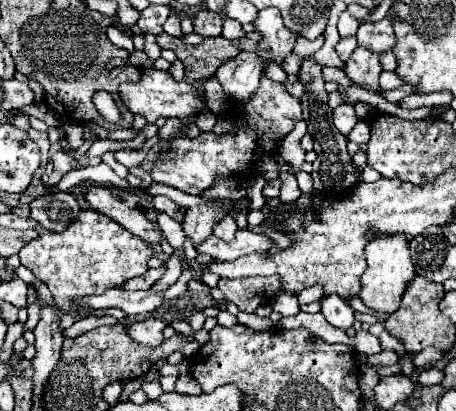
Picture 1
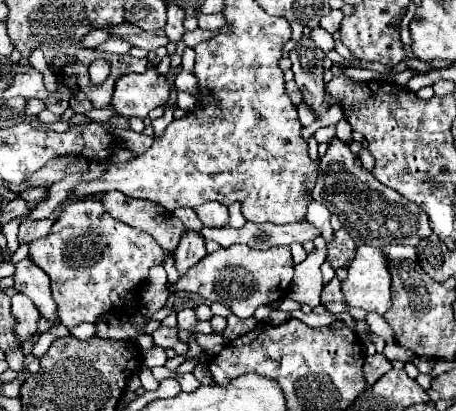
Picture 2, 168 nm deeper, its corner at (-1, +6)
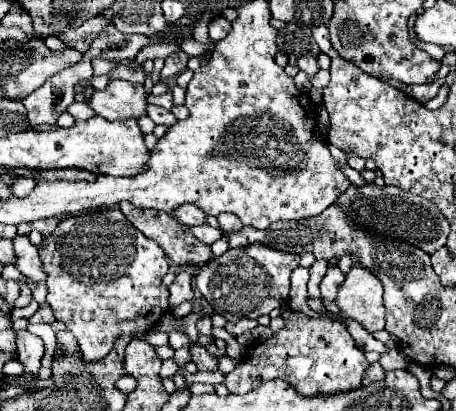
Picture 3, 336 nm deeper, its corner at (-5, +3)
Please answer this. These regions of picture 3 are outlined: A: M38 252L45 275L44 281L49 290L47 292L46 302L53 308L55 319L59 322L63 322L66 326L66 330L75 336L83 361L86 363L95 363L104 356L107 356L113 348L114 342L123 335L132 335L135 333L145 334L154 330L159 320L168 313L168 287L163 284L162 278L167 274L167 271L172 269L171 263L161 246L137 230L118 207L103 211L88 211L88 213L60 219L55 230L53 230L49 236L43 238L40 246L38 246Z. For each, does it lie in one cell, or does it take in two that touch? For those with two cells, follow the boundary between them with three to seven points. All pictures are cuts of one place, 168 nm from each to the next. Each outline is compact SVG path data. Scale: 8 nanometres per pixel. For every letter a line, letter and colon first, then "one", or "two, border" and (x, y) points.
A: one

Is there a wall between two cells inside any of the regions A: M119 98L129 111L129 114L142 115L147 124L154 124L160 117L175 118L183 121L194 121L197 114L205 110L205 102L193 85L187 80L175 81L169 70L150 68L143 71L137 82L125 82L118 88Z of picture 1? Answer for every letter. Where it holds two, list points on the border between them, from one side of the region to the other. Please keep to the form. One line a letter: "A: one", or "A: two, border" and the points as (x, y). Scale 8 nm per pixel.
A: one

